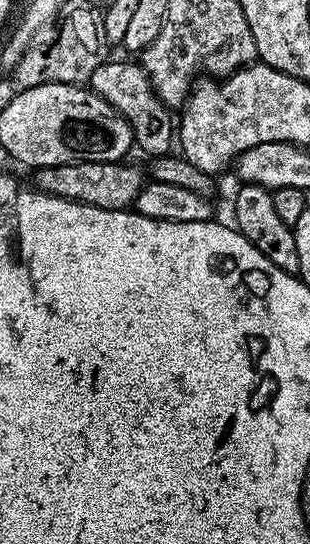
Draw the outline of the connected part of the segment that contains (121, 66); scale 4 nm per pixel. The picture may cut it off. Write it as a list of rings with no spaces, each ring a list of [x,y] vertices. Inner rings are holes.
[[[107,59],[105,64],[96,66],[88,87],[97,96],[103,96],[121,116],[125,116],[130,129],[134,131],[137,147],[142,147],[148,157],[165,156],[171,151],[170,143],[173,145],[176,140],[175,117],[174,120],[170,117],[171,109],[158,97],[150,75],[143,70],[141,63]]]

